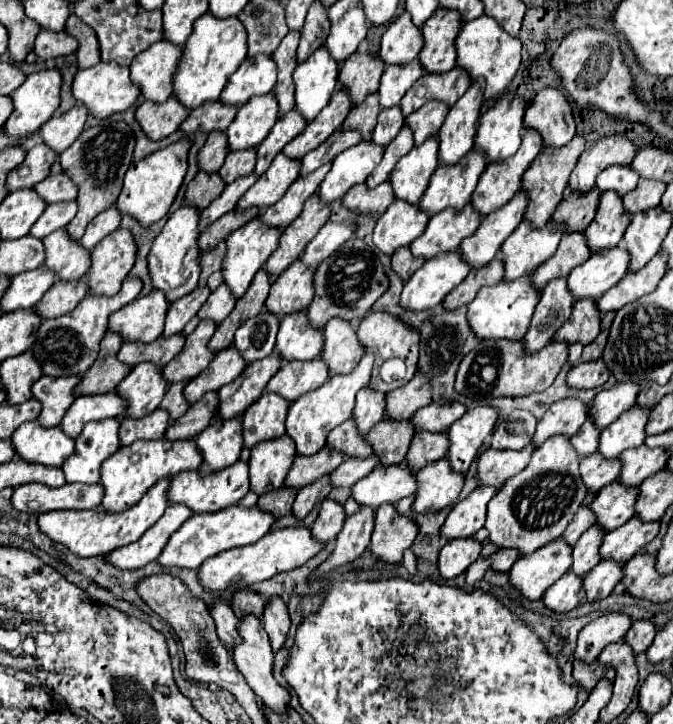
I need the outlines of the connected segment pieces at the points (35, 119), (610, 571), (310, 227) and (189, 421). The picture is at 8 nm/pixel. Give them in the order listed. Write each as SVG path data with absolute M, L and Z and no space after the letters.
M56 69L26 77L26 81L12 93L14 111L2 131L14 139L36 133L60 105L60 81L62 77Z
M600 561L586 577L584 577L584 591L586 591L586 599L592 601L600 601L606 599L614 585L622 579L622 565L614 563L614 561Z
M312 195L300 213L296 221L292 221L280 235L278 249L270 255L270 259L264 265L264 271L270 275L270 279L276 279L288 269L290 263L294 263L300 253L306 249L308 241L316 237L320 227L330 217L330 205L324 205L316 195Z
M206 393L200 401L192 403L190 409L180 419L176 419L174 423L170 423L170 427L164 433L164 439L166 441L194 439L212 421L212 417L216 413L216 405L218 405L216 393Z

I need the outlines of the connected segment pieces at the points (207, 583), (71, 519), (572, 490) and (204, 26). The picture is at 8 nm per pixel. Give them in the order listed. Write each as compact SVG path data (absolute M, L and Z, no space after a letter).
M288 527L288 529L276 529L266 533L260 541L248 545L248 547L236 547L230 551L224 551L216 557L210 557L200 565L198 569L198 581L204 587L204 591L220 595L228 587L248 587L260 581L266 581L282 571L292 571L300 565L304 565L310 557L314 557L324 545L314 541L308 527Z
M168 479L158 481L154 487L148 489L148 493L140 499L140 503L136 503L124 513L106 513L100 511L100 507L88 511L48 511L38 515L38 527L46 537L62 543L78 557L106 555L122 545L138 541L138 537L144 535L162 517L164 509L168 507L166 489L168 489Z
M552 437L544 445L536 447L526 469L508 479L488 503L488 517L484 525L490 533L488 541L498 549L516 549L520 555L526 555L560 537L586 497L578 463L580 459L568 437Z
M204 13L194 21L192 35L188 37L182 57L178 59L176 73L172 79L172 95L188 109L196 109L206 101L218 101L220 91L228 83L228 77L246 59L246 31L236 17L216 19L212 13Z

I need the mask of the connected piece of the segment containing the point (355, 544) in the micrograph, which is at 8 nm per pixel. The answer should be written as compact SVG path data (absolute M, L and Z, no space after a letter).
M360 507L358 513L354 513L352 517L346 517L344 527L342 527L340 535L336 537L336 545L334 545L328 561L324 561L324 565L320 565L320 573L316 573L316 579L322 579L326 573L330 573L336 567L356 561L370 543L372 527L374 527L374 513L368 507L364 507L364 509Z

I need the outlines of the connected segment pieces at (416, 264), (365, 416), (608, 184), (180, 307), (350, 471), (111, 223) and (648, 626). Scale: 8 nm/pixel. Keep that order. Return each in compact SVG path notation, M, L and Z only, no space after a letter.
M402 247L402 249L398 249L398 251L392 255L392 269L398 273L398 277L400 277L404 283L414 275L416 269L422 267L422 263L424 263L424 259L412 257L412 253L410 253L408 247Z
M364 387L356 395L356 405L352 411L352 421L356 423L356 429L360 435L366 435L376 423L384 417L384 393L372 391L370 387Z
M610 165L596 177L596 189L600 193L604 191L616 191L620 197L624 193L630 193L638 185L638 175L626 167L626 165Z
M196 287L192 293L170 305L166 313L166 325L162 337L172 337L184 329L184 325L198 313L200 305L208 299L210 289L208 287Z
M372 455L368 459L352 459L352 457L348 457L328 477L332 481L332 487L352 487L358 479L366 477L376 465L378 465L376 455Z
M110 207L108 211L96 215L94 221L90 221L84 237L80 239L80 245L82 245L86 251L92 251L106 235L110 235L114 229L120 227L120 219L122 219L122 215L118 213L116 207Z
M646 619L634 621L624 637L624 643L632 647L634 655L638 655L638 653L644 653L652 645L654 635L656 635L656 629L654 629L652 621L646 621Z

